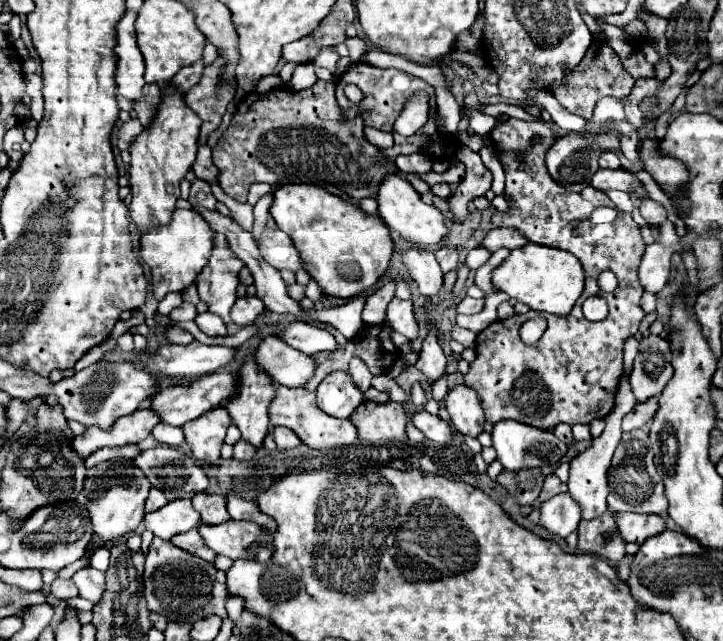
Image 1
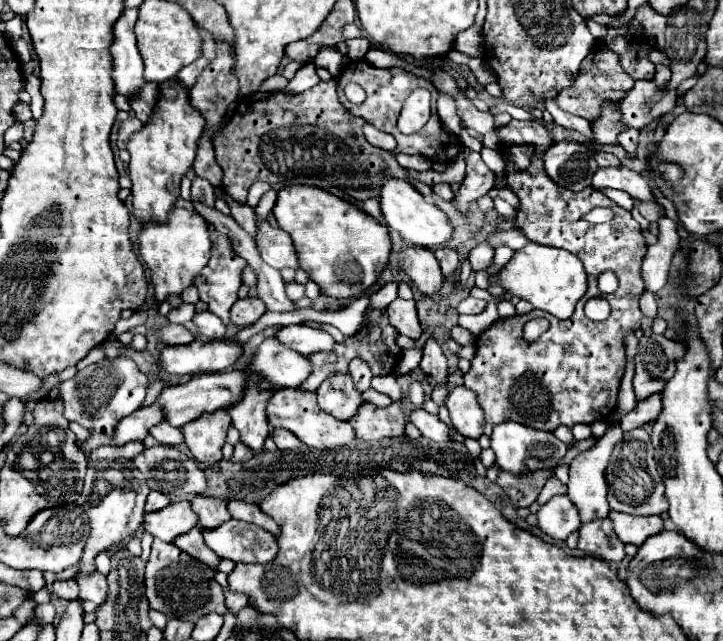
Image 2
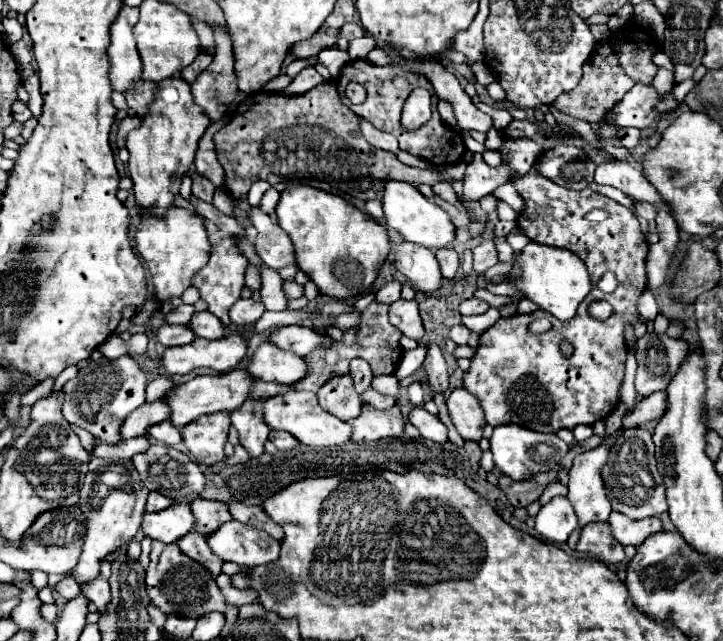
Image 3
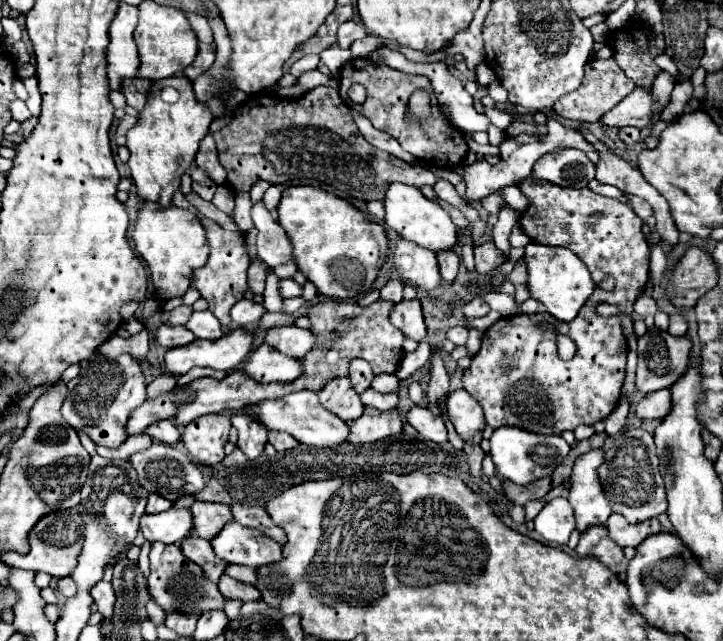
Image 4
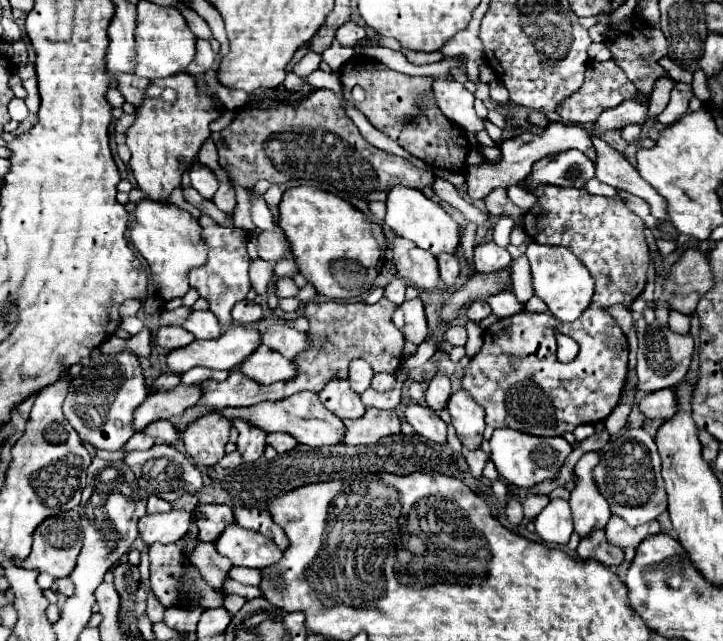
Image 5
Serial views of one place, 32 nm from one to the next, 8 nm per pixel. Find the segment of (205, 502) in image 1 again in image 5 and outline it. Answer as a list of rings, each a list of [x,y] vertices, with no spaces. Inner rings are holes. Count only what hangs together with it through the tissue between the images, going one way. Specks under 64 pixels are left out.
[[[200,504],[200,520],[196,520],[200,532],[198,538],[204,542],[214,542],[216,536],[220,536],[220,532],[232,522],[232,508],[222,504]]]

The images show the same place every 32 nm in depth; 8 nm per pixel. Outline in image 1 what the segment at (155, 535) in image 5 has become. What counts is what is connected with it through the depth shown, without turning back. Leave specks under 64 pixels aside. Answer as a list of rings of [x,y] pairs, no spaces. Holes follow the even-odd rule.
[[[174,500],[168,502],[164,508],[146,514],[144,522],[146,530],[150,530],[154,536],[170,540],[174,534],[182,534],[198,526],[200,514],[194,510],[190,500]]]

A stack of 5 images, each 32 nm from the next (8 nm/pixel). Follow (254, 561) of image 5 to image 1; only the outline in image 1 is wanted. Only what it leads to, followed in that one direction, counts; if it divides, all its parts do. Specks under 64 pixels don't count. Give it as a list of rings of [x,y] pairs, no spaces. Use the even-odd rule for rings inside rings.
[[[228,520],[222,524],[202,524],[198,526],[200,536],[204,538],[206,546],[212,548],[216,554],[224,554],[228,558],[244,558],[246,548],[252,542],[260,540],[260,550],[258,550],[258,560],[268,560],[272,554],[270,548],[270,536],[262,536],[260,526],[252,522],[236,522]]]

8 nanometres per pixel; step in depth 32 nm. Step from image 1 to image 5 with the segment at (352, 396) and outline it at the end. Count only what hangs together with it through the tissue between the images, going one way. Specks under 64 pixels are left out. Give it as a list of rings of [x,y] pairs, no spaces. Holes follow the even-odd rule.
[[[330,380],[318,396],[320,402],[342,420],[360,418],[366,412],[366,406],[362,404],[360,396],[352,392],[348,380]]]

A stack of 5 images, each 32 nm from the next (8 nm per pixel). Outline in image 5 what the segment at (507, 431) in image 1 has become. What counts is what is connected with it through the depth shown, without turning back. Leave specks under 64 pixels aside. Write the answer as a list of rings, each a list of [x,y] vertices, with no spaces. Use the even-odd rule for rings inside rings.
[[[498,428],[494,430],[490,438],[490,448],[492,448],[492,462],[496,464],[498,474],[516,486],[530,488],[542,480],[552,480],[558,472],[558,468],[564,464],[566,456],[572,452],[572,446],[562,438],[562,436],[528,436],[526,432],[516,432],[512,428]]]

